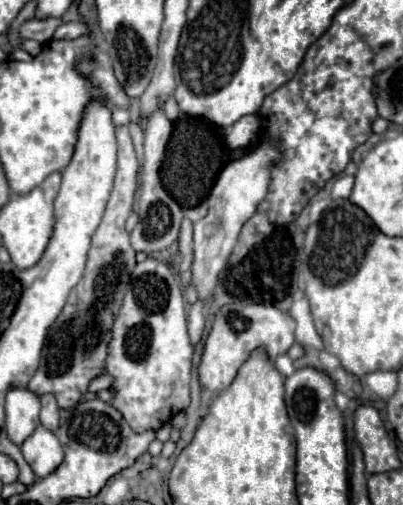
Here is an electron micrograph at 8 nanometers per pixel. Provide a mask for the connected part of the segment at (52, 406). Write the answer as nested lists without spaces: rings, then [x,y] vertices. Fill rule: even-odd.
[[[44,393],[40,399],[42,399],[40,423],[46,425],[46,429],[54,431],[58,427],[58,413],[60,413],[60,407],[56,403],[56,397],[52,393]]]

